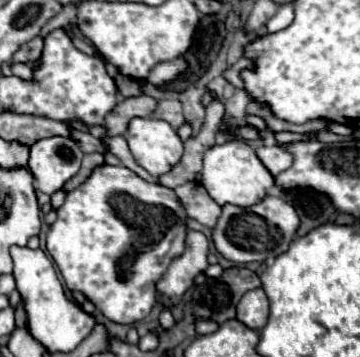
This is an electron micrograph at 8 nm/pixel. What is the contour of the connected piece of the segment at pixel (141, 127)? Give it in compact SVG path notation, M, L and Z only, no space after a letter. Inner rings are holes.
M133 118L125 138L137 164L153 178L167 174L183 156L183 142L165 120Z

